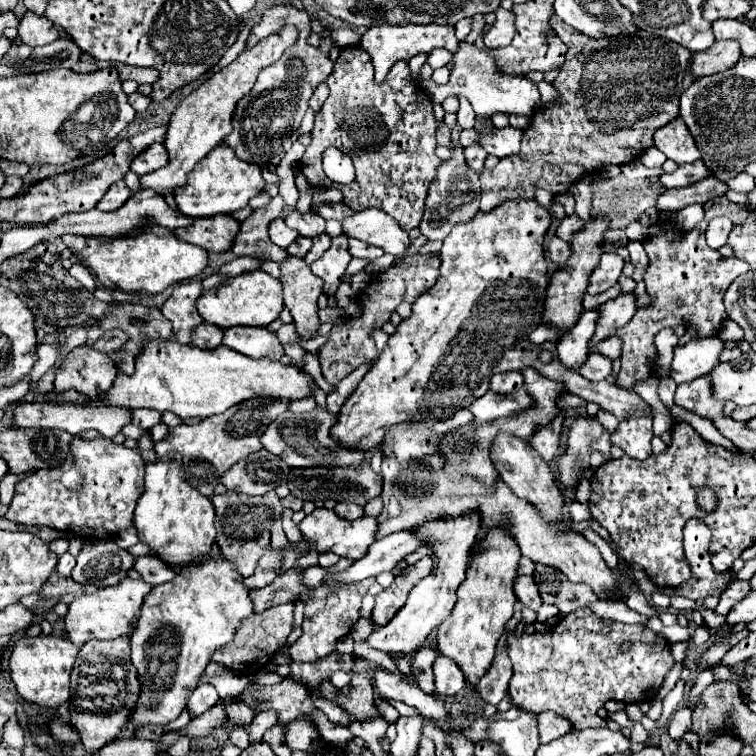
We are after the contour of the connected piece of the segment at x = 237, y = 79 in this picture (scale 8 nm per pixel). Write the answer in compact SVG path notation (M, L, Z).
M283 27L281 33L269 35L269 37L261 39L253 49L243 51L231 65L221 69L217 75L213 75L211 79L201 83L189 97L185 97L173 111L169 125L167 125L165 141L163 141L167 153L169 153L169 163L153 173L141 175L139 189L153 189L161 197L165 197L165 195L169 195L169 193L173 195L177 189L185 187L187 175L193 171L193 167L211 149L221 145L223 139L231 133L231 115L235 111L235 105L241 97L245 97L251 91L259 71L263 67L271 65L273 61L277 61L283 55L283 51L289 49L295 41L297 41L295 27Z

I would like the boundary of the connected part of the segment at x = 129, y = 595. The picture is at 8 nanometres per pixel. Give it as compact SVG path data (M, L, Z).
M127 577L115 587L105 587L95 593L79 595L69 605L69 613L65 617L67 637L75 645L81 647L83 643L87 643L91 639L115 639L115 637L123 637L123 635L131 635L131 631L135 629L141 605L143 605L143 597L151 591L151 587L153 585L145 583L143 579L129 579Z

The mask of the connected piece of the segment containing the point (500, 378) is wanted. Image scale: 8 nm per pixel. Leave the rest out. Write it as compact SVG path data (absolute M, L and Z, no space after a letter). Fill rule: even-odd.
M499 373L491 381L491 391L511 393L511 391L517 391L521 385L523 385L523 375L521 373Z

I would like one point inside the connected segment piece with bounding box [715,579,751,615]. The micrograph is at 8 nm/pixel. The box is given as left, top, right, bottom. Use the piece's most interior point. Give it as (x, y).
(738, 589)

